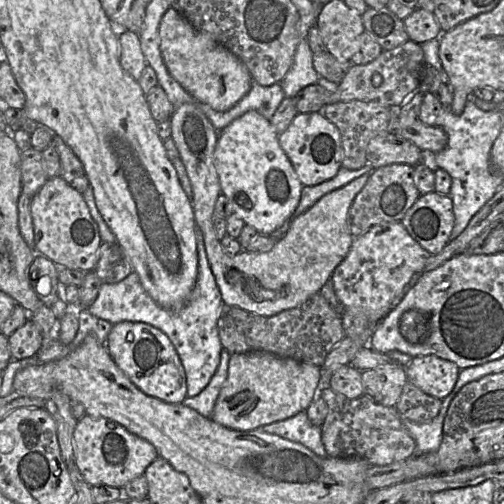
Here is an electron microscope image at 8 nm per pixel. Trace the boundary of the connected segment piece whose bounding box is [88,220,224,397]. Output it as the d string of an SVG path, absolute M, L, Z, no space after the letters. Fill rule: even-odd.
M194 220L198 255L198 274L193 290L187 302L177 309L167 309L158 305L143 288L136 272L130 273L117 283L104 283L95 302L88 307L90 313L113 325L123 322L142 322L164 332L181 360L186 374L187 396L194 397L204 390L214 376L223 349L218 334L218 319L224 302L211 271L201 229Z

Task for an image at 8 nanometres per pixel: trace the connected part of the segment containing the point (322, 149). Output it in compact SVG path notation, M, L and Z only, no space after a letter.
M322 112L298 113L287 129L279 134L278 140L303 186L327 181L342 168L343 149L339 129Z

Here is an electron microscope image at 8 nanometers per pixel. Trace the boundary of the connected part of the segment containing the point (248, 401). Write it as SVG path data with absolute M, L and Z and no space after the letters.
M262 351L235 353L210 418L233 430L253 430L306 411L321 387L319 366Z

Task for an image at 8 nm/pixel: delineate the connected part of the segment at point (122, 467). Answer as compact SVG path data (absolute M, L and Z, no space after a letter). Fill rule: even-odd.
M85 415L78 420L73 433L74 463L84 479L93 486L124 488L133 479L144 475L147 467L158 458L156 448L148 441L129 432L125 427L109 418Z

